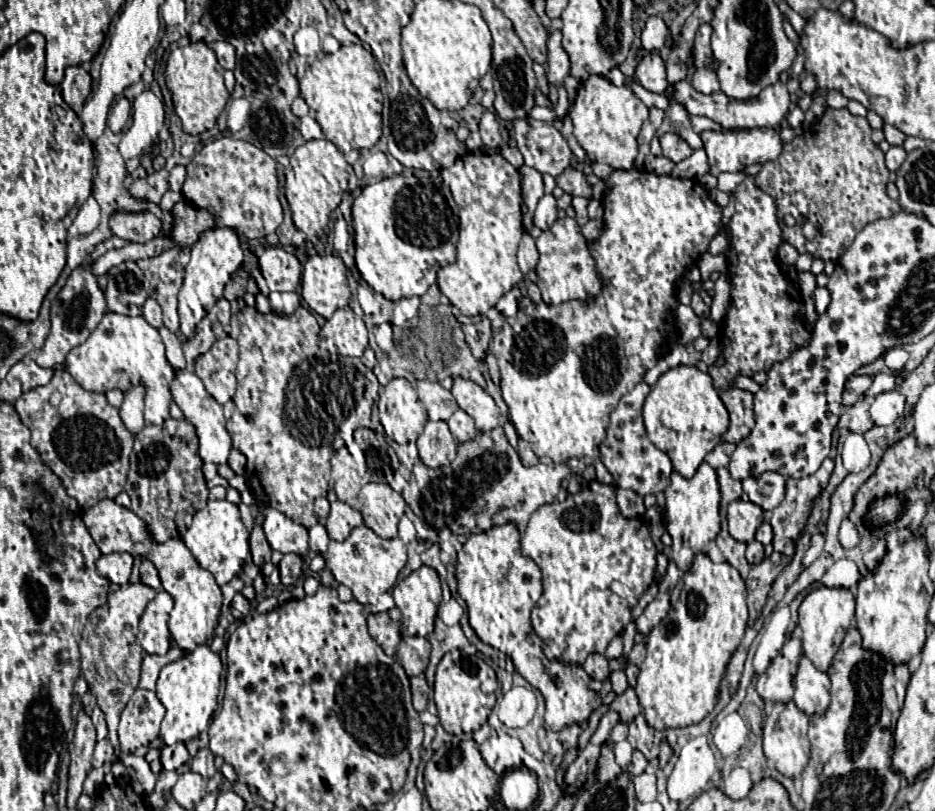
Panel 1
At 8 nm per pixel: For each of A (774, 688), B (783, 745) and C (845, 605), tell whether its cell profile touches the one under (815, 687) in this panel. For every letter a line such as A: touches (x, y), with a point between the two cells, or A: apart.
A: touches (794, 679)
B: touches (800, 709)
C: touches (814, 664)

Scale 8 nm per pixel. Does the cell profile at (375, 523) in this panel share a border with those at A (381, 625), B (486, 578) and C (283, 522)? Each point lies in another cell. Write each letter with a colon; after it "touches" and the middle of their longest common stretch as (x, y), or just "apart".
A: apart
B: apart
C: apart

